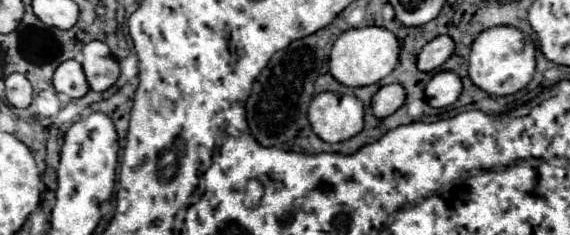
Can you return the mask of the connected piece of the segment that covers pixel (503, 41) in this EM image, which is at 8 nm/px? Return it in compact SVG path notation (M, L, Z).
M496 26L478 34L468 58L468 76L480 90L492 96L508 96L522 90L534 76L534 44L512 26Z

